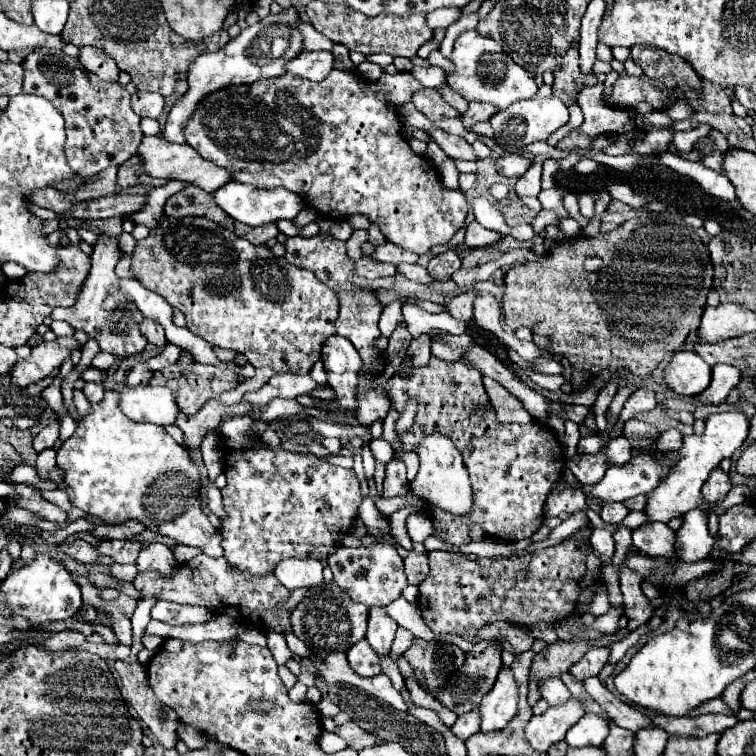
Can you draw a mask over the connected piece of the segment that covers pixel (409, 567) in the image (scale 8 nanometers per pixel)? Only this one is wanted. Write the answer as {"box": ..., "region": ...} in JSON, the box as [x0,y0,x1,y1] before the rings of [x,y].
{"box":[405,553,429,585],"region":[[[409,553],[409,557],[405,559],[405,575],[407,581],[411,585],[419,585],[429,573],[429,565],[427,565],[427,555],[419,555],[419,553]]]}

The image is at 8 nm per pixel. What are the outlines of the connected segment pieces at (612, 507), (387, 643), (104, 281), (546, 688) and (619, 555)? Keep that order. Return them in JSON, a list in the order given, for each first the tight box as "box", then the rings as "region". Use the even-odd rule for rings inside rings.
[{"box":[601,503,629,525],"region":[[[607,503],[607,505],[601,509],[601,519],[603,519],[605,523],[617,525],[617,523],[621,523],[621,521],[627,517],[627,513],[629,513],[629,509],[627,509],[623,503]]]},{"box":[365,607,397,657],"region":[[[383,607],[369,609],[369,627],[365,639],[379,657],[389,655],[395,639],[395,631],[397,631],[397,623],[389,615],[385,615]]]},{"box":[53,235,147,357],"region":[[[99,235],[97,243],[93,245],[93,253],[91,253],[91,273],[89,279],[83,285],[83,291],[77,299],[77,303],[73,307],[67,309],[57,309],[53,311],[53,319],[61,319],[67,321],[71,327],[85,331],[91,339],[95,339],[99,343],[99,349],[105,353],[113,353],[117,357],[135,357],[141,355],[147,339],[141,335],[139,325],[143,321],[141,311],[137,309],[137,305],[127,299],[121,291],[119,291],[119,277],[115,275],[115,267],[119,263],[121,257],[121,249],[119,249],[119,237],[115,235]]]},{"box":[541,677,571,707],"region":[[[549,677],[545,679],[545,683],[541,683],[541,697],[553,707],[553,705],[563,705],[565,701],[569,701],[571,693],[559,677]]]},{"box":[613,527,631,561],"region":[[[621,527],[619,531],[615,531],[613,535],[615,539],[615,555],[613,555],[613,561],[619,561],[619,559],[625,559],[627,551],[631,549],[631,529],[627,527]]]}]

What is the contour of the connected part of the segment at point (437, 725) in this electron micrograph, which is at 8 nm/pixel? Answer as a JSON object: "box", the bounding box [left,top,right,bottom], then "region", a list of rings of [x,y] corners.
{"box":[401,687,450,737],"region":[[[405,687],[403,692],[401,692],[403,698],[407,701],[409,707],[409,713],[414,717],[424,722],[425,724],[433,727],[436,731],[439,731],[445,737],[445,731],[450,731],[447,729],[442,722],[440,721],[437,713],[431,709],[426,709],[423,707],[418,707],[414,703],[411,702],[410,694],[408,689]]]}

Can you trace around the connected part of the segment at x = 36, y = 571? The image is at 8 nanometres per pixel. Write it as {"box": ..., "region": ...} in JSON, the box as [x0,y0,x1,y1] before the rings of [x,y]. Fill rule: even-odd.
{"box":[1,553,81,627],"region":[[[37,553],[37,559],[31,565],[23,565],[7,575],[1,583],[1,591],[13,611],[13,615],[25,617],[31,627],[45,627],[51,621],[65,621],[73,617],[81,607],[81,589],[71,579],[67,569],[53,561],[51,557]]]}

